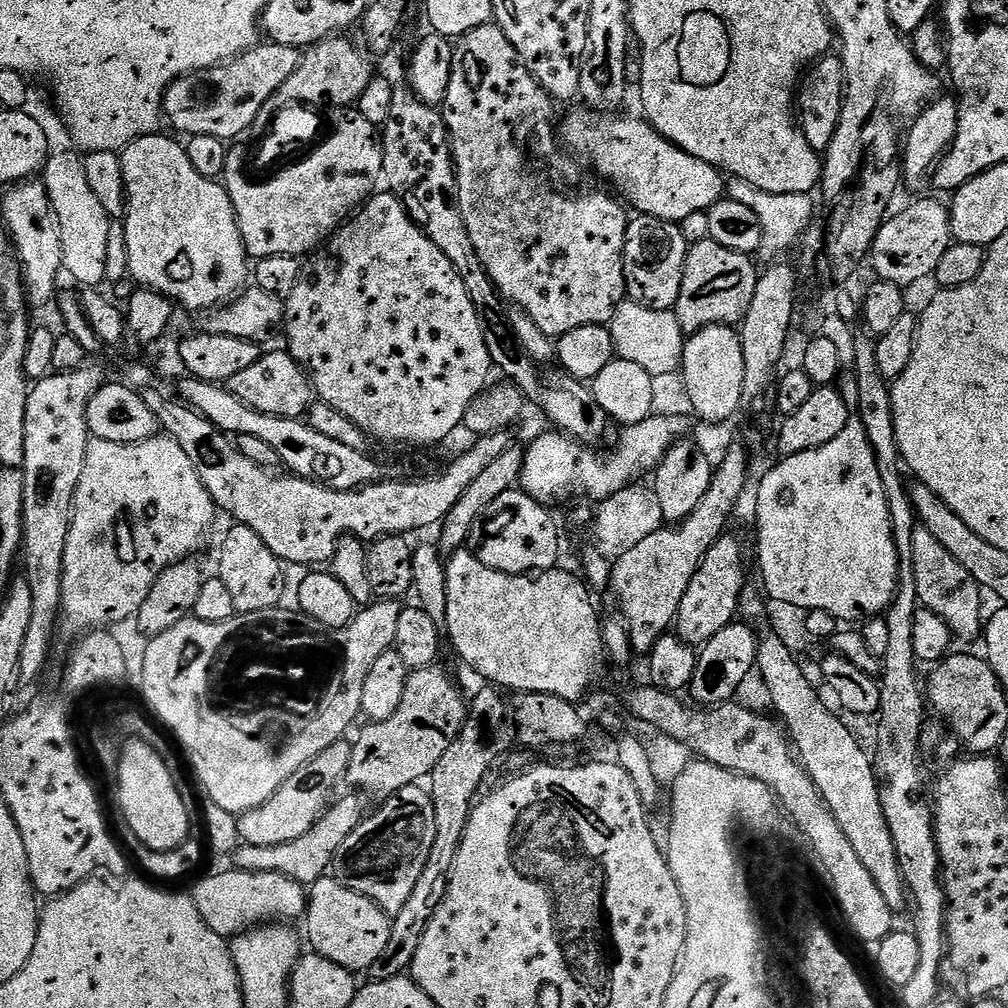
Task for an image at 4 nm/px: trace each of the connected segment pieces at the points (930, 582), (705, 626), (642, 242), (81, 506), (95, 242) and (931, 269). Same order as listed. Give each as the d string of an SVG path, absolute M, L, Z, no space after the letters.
M921 526L914 530L914 582L918 586L919 603L942 618L957 641L981 639L986 627L986 611L980 601L980 585L966 574L966 569L943 548L938 538Z
M725 534L717 544L710 546L694 578L690 578L690 586L686 586L682 606L676 615L675 635L679 636L684 644L693 646L703 646L710 638L714 638L718 630L737 619L740 595L745 583L744 548L731 534Z
M643 214L633 215L628 221L624 247L627 299L638 302L638 306L650 306L650 310L673 311L682 290L684 263L689 247L686 238L682 238L679 223Z
M157 434L133 444L89 439L66 542L62 574L63 623L65 620L75 634L87 634L112 626L108 624L131 621L142 602L146 602L146 594L150 594L157 578L173 562L192 554L215 516L218 516L218 509L206 486L202 486L194 462L186 458L186 450L182 450L171 436Z
M79 151L49 155L42 173L44 189L48 191L52 213L60 225L63 271L68 272L84 288L96 288L108 272L108 243L112 240L114 221L98 202L90 182L86 179L84 162Z
M916 200L900 213L889 215L872 243L870 265L879 279L909 286L935 273L942 254L953 243L952 218L947 207L936 200Z

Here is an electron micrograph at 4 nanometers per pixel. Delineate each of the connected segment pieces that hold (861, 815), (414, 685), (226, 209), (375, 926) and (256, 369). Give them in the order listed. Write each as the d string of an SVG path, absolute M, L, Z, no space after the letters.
M771 630L759 637L756 645L755 671L764 679L764 688L772 699L779 723L786 729L798 759L804 765L809 778L818 786L820 796L826 802L834 822L842 826L842 834L854 846L854 854L862 866L866 866L870 878L878 885L886 906L900 914L906 904L904 875L898 866L898 854L894 850L894 838L890 838L890 826L880 801L881 785L876 778L873 757L856 741L856 736L824 705L816 688L804 677L797 653L783 645L781 638Z
M435 663L429 668L411 669L408 673L406 690L402 690L402 702L398 706L398 710L394 710L394 714L390 714L390 718L385 720L373 720L365 723L365 728L357 734L356 740L354 739L346 780L354 787L361 788L361 790L356 790L363 793L365 797L373 796L376 802L383 802L406 786L420 784L423 776L424 779L431 777L434 766L438 766L442 754L446 754L446 750L450 750L454 738L464 724L466 696L464 700L459 686L452 681L451 674L440 667L439 663Z
M140 136L123 149L120 161L124 189L128 191L128 211L124 213L124 248L128 251L128 272L139 287L149 288L192 312L223 306L249 283L250 257L236 221L236 211L223 183L202 178L188 157L183 143L168 136Z
M331 875L323 876L310 885L306 896L307 920L311 951L357 974L368 969L380 957L382 950L386 950L392 925L388 913L383 912L373 900L342 886Z
M286 350L265 351L260 360L254 362L254 366L234 374L234 378L227 380L226 387L234 394L234 398L246 402L246 406L278 418L299 420L314 403L314 389L308 373Z

